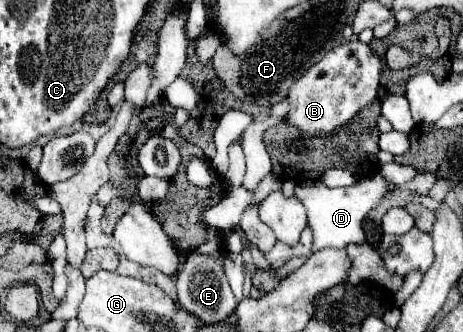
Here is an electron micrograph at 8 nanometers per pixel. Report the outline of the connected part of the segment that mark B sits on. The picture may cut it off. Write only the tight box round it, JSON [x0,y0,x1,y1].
[287,42,381,134]

